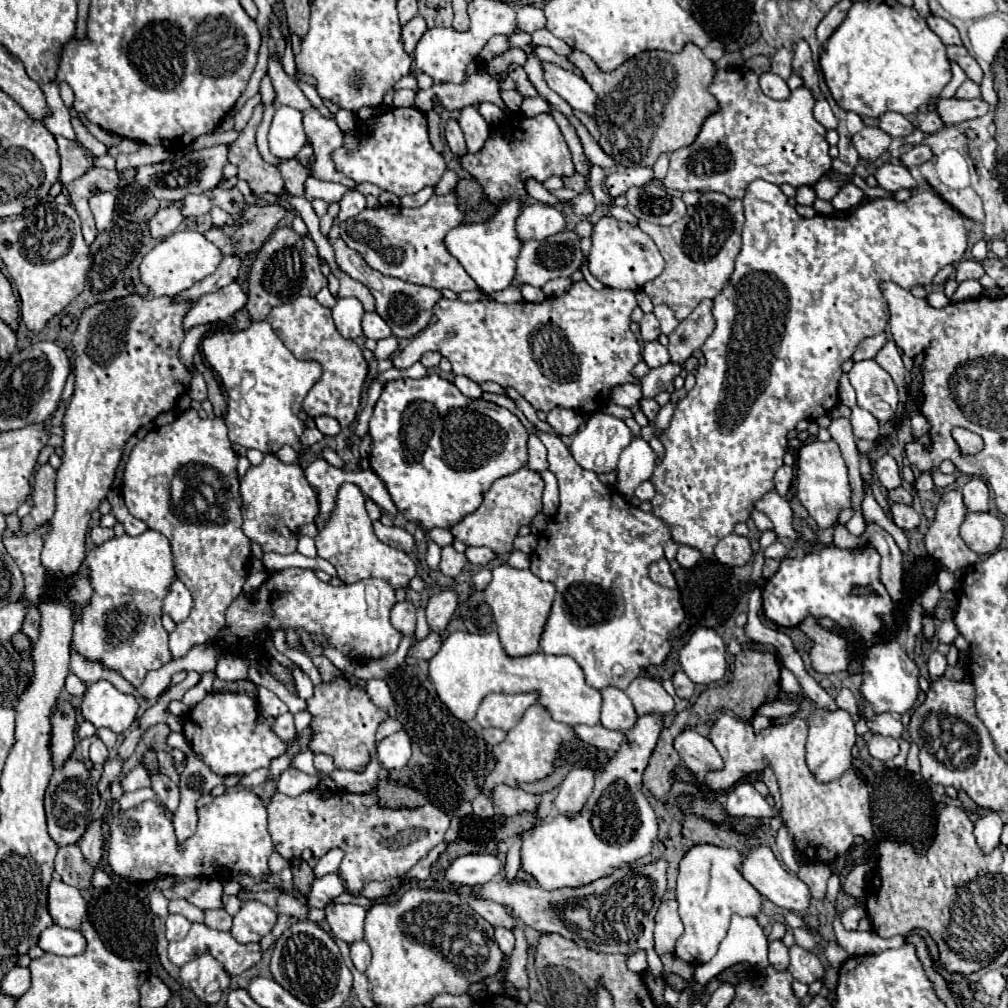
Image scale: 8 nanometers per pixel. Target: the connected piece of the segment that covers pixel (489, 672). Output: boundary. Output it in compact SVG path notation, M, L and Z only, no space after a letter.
M454 632L444 642L440 652L430 660L430 678L436 686L436 694L446 708L462 722L470 722L482 698L490 692L540 692L540 704L546 706L558 722L576 726L596 726L600 722L602 696L596 688L584 682L584 672L570 656L530 654L524 658L510 658L504 654L498 634L470 634Z

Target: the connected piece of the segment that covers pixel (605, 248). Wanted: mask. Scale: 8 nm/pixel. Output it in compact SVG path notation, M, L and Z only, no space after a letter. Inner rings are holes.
M604 216L594 224L588 268L604 286L640 290L648 280L654 280L664 270L664 260L652 238L648 238L638 226L630 226L618 222L612 216Z

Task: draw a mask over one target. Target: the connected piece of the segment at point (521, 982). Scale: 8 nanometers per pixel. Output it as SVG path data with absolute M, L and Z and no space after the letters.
M514 930L514 936L516 936L516 950L512 952L512 962L508 966L508 976L506 978L514 986L528 988L528 976L526 976L526 950L528 950L528 944L526 944L526 938L524 938L522 930Z

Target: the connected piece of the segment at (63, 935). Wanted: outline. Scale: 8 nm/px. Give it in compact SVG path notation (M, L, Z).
M50 926L40 934L38 946L44 952L60 954L60 956L76 956L86 950L86 938L80 930L70 930L62 926Z

